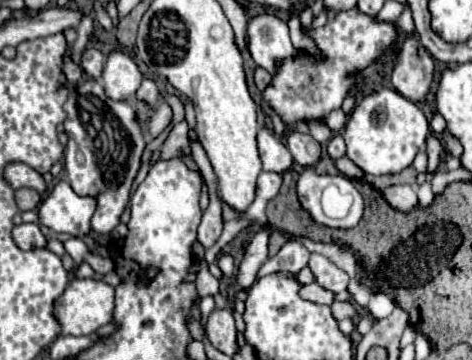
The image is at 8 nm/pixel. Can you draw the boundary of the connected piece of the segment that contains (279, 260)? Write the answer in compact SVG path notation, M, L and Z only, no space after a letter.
M289 241L289 243L285 243L285 245L281 247L281 251L279 251L273 259L269 259L269 261L257 271L257 276L252 286L257 283L260 277L271 275L271 273L275 273L275 271L299 273L303 267L307 267L309 257L311 257L311 253L309 253L309 249L307 249L303 243L299 243L299 241Z

